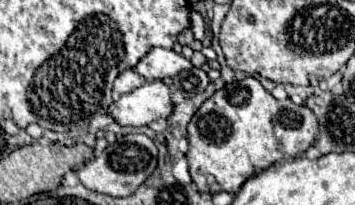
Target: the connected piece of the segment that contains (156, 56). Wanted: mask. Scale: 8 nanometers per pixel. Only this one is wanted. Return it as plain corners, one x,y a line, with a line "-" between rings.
154,47
138,61
136,71
146,81
156,81
156,79
166,79
166,77
176,77
180,71
188,71
190,67
192,63
184,59
182,55
174,53
172,49

